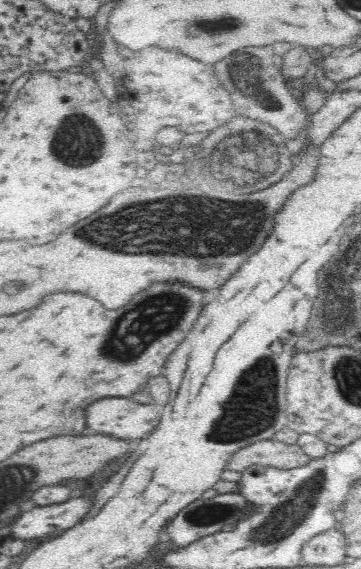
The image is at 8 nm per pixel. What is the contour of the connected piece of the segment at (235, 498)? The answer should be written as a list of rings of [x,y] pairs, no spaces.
[[[223,488],[219,495],[214,498],[198,499],[182,509],[180,514],[172,520],[168,528],[170,538],[174,540],[174,544],[178,546],[191,546],[200,538],[206,538],[216,534],[216,532],[232,531],[236,522],[244,518],[248,518],[253,512],[253,506],[250,501],[246,500],[246,495],[236,491],[235,489]]]

